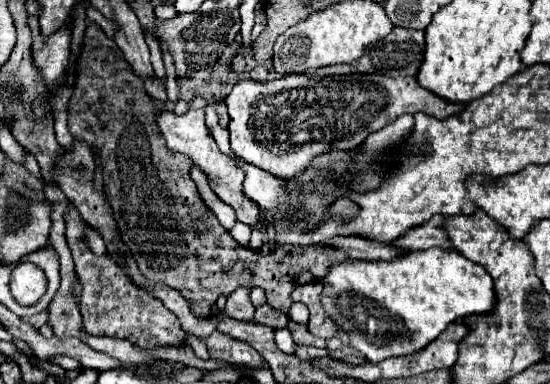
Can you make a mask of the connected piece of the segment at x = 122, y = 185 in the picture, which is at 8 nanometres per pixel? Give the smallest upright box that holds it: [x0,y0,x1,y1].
[68,24,350,314]

